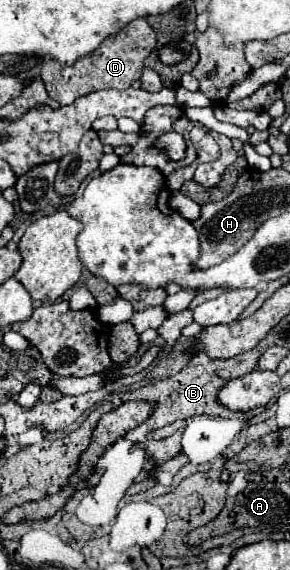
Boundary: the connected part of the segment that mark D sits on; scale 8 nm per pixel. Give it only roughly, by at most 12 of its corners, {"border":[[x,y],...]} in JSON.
{"border":[[136,19],[72,67],[42,65],[60,105],[100,89],[126,89],[142,77],[156,47]]}

